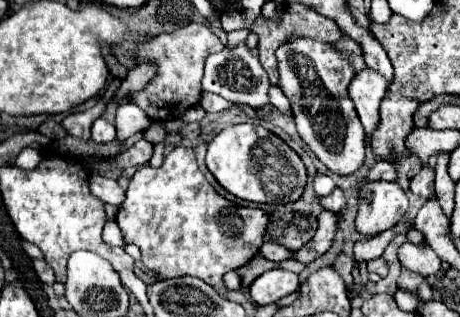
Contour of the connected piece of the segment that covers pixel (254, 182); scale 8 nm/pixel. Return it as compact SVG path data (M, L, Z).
M239 123L215 135L207 147L205 165L223 189L253 203L293 203L301 197L307 183L305 165L299 155L259 123Z

